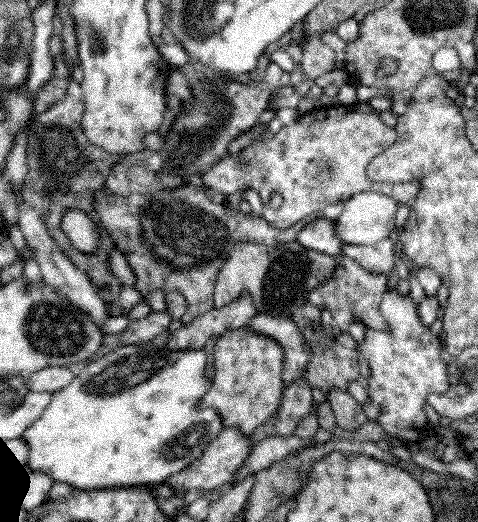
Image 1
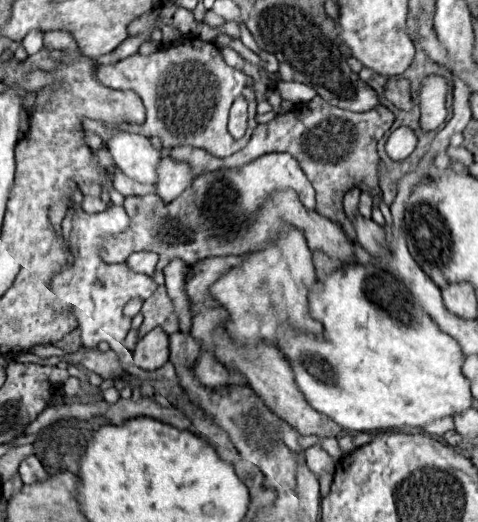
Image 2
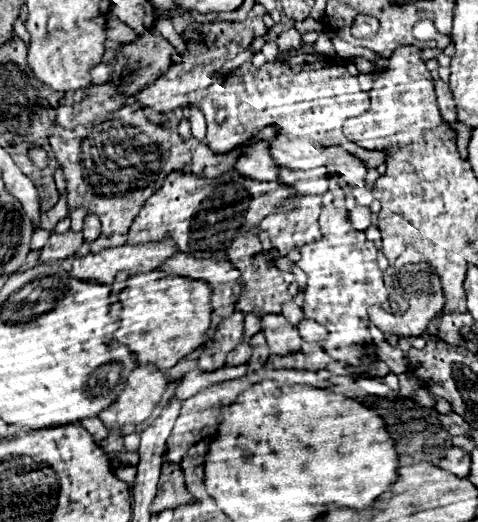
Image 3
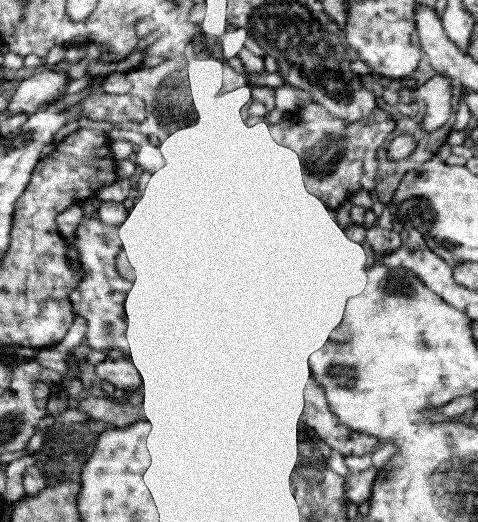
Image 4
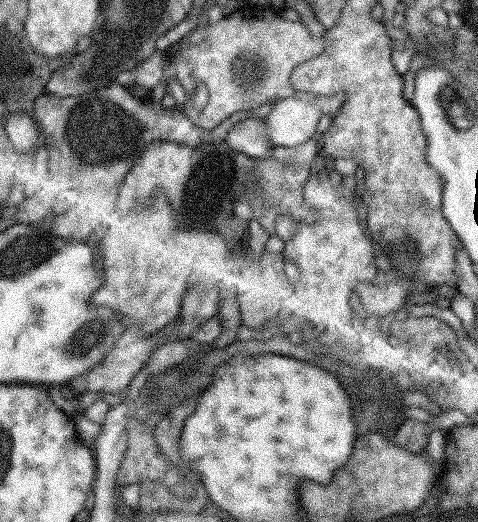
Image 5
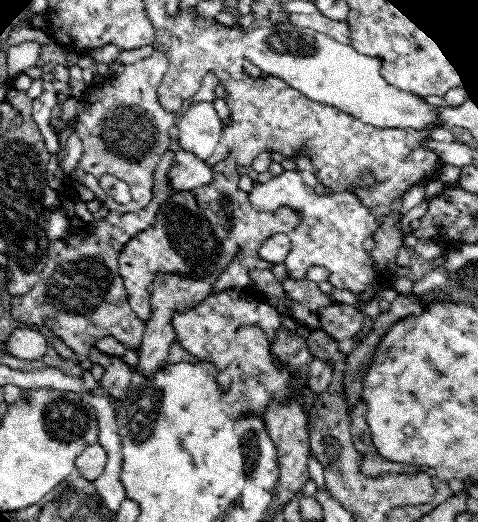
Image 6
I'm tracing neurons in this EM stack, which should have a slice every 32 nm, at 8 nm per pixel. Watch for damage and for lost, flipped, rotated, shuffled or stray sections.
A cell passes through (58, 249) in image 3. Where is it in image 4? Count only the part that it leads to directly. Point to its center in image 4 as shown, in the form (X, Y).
(382, 242)

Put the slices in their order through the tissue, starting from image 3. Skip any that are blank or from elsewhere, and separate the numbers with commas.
3, 1, 5, 6, 2, 4

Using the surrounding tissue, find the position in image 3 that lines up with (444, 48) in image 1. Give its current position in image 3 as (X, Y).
(423, 17)

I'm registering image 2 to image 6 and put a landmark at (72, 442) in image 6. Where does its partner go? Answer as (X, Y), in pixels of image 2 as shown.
(451, 265)

